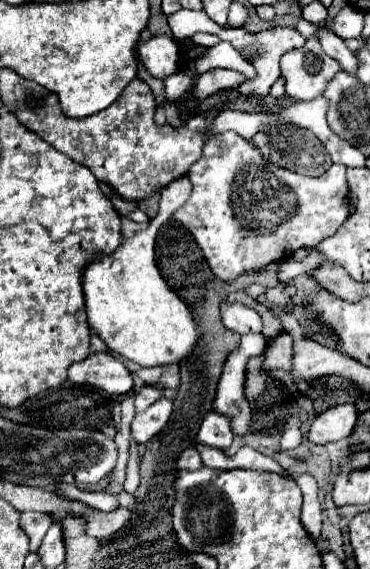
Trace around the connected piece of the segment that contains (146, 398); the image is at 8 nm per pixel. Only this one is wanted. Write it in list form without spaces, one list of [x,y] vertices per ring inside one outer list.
[[[144,386],[138,394],[136,394],[136,412],[144,410],[144,406],[154,404],[158,398],[166,396],[166,390],[158,390],[154,386]]]

